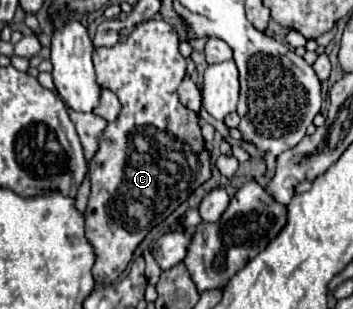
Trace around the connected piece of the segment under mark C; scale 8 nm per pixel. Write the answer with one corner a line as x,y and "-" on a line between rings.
147,20
143,24
137,24
127,40
117,42
111,48
95,48
93,64
97,70
97,84
101,88
113,90
123,104
119,118
111,122
103,132
99,150
91,162
91,198
85,210
87,238
97,254
93,276
97,286
109,286
129,266
133,252
151,232
155,216
161,216
161,220
165,220
213,174
211,154
205,148
199,114
185,108
177,96
177,88
185,76
187,62
179,52
179,34
165,20

